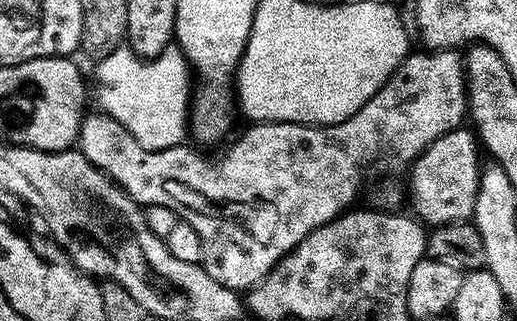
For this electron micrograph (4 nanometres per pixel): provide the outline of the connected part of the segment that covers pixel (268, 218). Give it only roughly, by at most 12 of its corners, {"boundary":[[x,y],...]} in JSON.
{"boundary":[[459,50],[409,53],[346,121],[252,123],[207,159],[85,114],[78,150],[194,225],[244,293],[364,178],[469,114]]}

